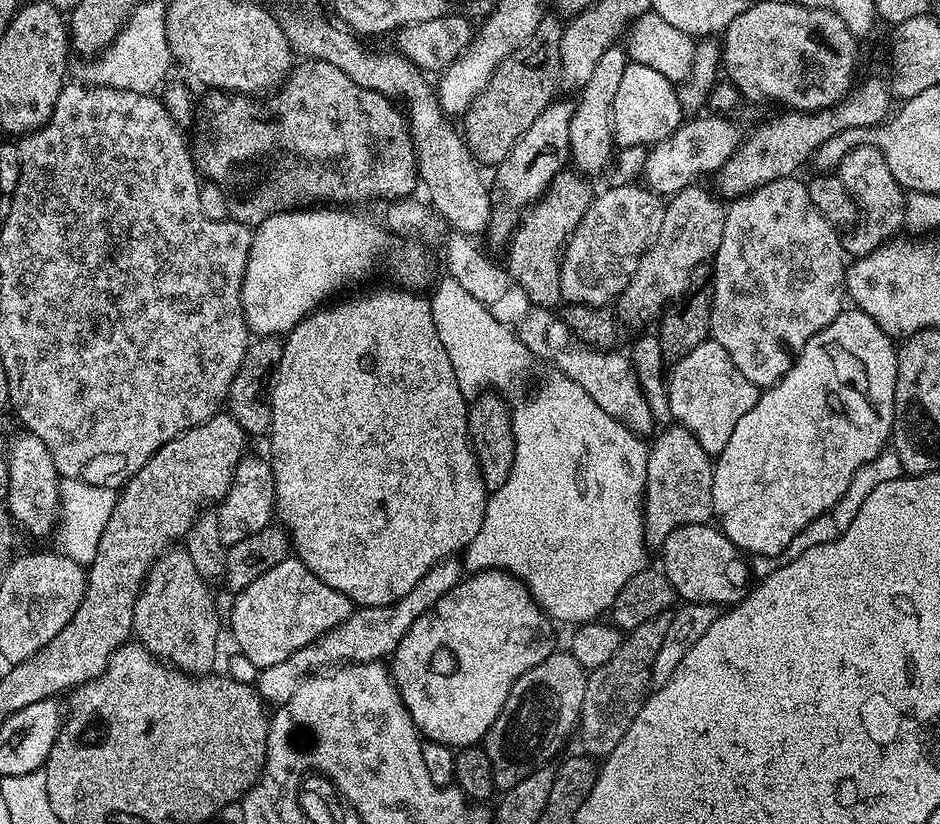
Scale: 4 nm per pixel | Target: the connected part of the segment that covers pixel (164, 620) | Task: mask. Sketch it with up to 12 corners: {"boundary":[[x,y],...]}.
{"boundary":[[176,546],[134,602],[135,639],[190,676],[211,673],[220,616]]}

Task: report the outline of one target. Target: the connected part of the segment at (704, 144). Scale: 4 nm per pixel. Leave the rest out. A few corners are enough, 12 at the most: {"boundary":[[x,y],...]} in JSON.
{"boundary":[[689,119],[647,149],[642,180],[671,198],[711,177],[742,132]]}

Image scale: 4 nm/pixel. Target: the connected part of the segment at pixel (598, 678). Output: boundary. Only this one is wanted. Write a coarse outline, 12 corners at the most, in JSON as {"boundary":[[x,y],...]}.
{"boundary":[[672,612],[588,672],[583,755],[609,756],[649,695]]}

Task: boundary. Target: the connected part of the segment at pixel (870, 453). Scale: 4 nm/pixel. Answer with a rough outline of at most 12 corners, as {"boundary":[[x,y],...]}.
{"boundary":[[852,306],[715,457],[712,514],[779,557],[889,447],[898,348]]}

